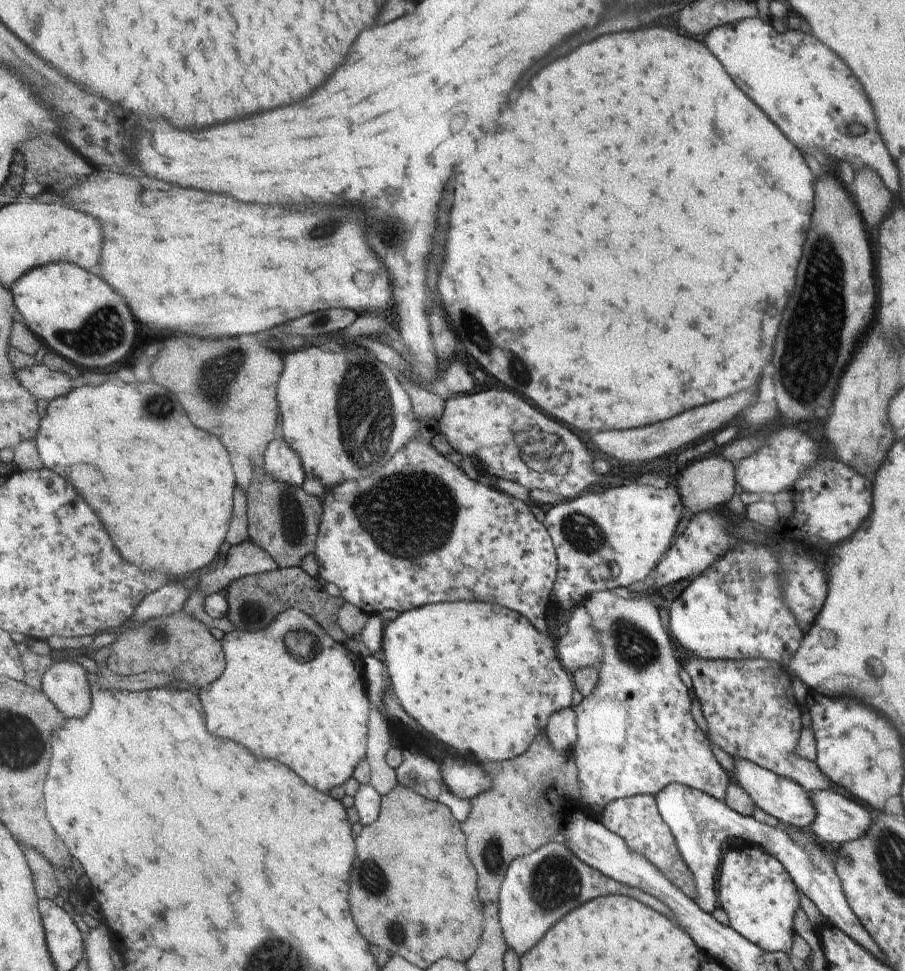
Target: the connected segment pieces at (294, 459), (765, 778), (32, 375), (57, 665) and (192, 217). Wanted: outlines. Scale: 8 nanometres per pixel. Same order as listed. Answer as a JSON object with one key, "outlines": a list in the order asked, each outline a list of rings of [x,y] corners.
{"outlines":[[[[275,439],[269,445],[264,460],[266,471],[275,480],[301,487],[307,477],[301,457],[285,439]]],[[[731,757],[733,769],[730,772],[731,779],[734,780],[750,796],[755,809],[763,811],[765,814],[776,818],[778,822],[786,824],[788,828],[803,830],[808,828],[814,819],[814,810],[809,802],[809,794],[798,784],[787,778],[781,778],[760,765],[754,765],[748,760]]],[[[42,363],[16,370],[16,377],[36,398],[42,398],[49,402],[65,396],[73,390],[71,388],[71,379],[73,378],[69,373],[51,370]]],[[[69,658],[55,660],[44,674],[43,692],[67,719],[84,719],[91,712],[94,700],[88,674]]],[[[95,168],[95,170],[78,185],[63,193],[64,202],[71,208],[80,210],[97,217],[104,229],[104,246],[102,261],[100,262],[100,276],[107,281],[125,300],[129,300],[129,308],[137,316],[139,324],[147,324],[155,330],[171,330],[175,334],[195,335],[204,339],[219,337],[240,337],[242,335],[257,334],[263,330],[273,330],[290,320],[301,318],[306,314],[322,311],[323,309],[351,309],[363,313],[373,313],[391,308],[394,302],[392,295],[392,278],[388,269],[384,267],[376,252],[369,248],[365,236],[365,224],[361,220],[361,208],[319,208],[317,212],[299,210],[299,208],[283,208],[283,206],[257,206],[257,204],[243,204],[231,196],[221,194],[207,194],[201,190],[189,188],[173,188],[173,190],[151,190],[143,188],[138,177],[124,173],[113,173],[109,168]]]]}

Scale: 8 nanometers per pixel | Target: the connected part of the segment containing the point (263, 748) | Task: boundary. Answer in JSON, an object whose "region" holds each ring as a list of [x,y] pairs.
{"region":[[[297,608],[287,609],[281,613],[266,631],[233,630],[225,634],[221,641],[228,662],[225,672],[219,680],[216,680],[198,694],[204,704],[209,732],[213,732],[213,736],[216,737],[221,736],[221,738],[237,740],[239,744],[245,745],[261,759],[275,758],[275,760],[281,760],[283,764],[289,764],[289,768],[293,768],[307,784],[323,792],[328,792],[333,786],[345,784],[347,778],[353,777],[357,765],[367,756],[370,733],[371,700],[365,684],[364,657],[357,656],[345,645],[333,640],[330,634],[313,617]]]}

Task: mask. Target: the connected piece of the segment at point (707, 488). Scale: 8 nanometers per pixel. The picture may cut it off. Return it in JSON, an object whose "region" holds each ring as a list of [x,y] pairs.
{"region":[[[717,454],[682,467],[677,477],[681,500],[695,514],[731,500],[735,483],[732,464]]]}

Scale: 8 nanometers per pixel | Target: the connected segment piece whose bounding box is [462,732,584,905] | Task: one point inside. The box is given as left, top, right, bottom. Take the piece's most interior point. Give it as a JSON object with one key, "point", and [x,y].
{"point":[532,794]}

